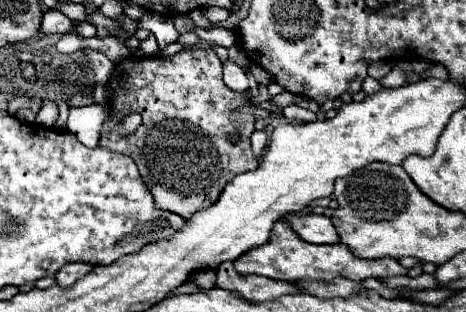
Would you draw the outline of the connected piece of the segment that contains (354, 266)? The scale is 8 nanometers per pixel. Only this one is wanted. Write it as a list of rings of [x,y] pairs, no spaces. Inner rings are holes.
[[[277,220],[269,242],[265,242],[265,246],[257,246],[253,250],[249,250],[247,254],[241,254],[241,258],[237,258],[233,262],[235,270],[239,274],[261,274],[273,280],[287,280],[287,282],[295,282],[297,278],[305,278],[305,280],[335,280],[337,276],[349,278],[349,280],[365,280],[365,278],[389,278],[389,276],[397,276],[397,274],[407,274],[405,268],[393,260],[393,258],[377,258],[377,260],[363,260],[357,258],[345,244],[307,244],[305,240],[297,238],[297,234],[291,230],[289,222],[285,220]]]

